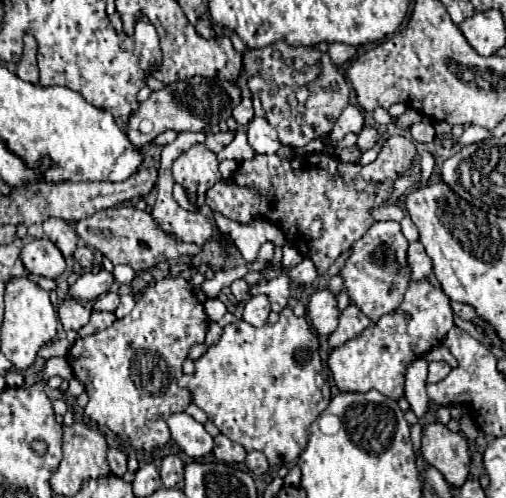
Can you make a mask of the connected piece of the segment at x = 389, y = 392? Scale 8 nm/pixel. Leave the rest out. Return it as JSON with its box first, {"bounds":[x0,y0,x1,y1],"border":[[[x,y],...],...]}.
{"bounds":[327,279,455,399],"border":[[[427,279],[411,281],[399,309],[395,309],[389,315],[383,315],[377,323],[371,323],[363,333],[359,333],[357,337],[349,339],[347,343],[343,343],[341,347],[331,351],[327,363],[329,363],[329,369],[331,369],[333,381],[339,387],[339,391],[361,391],[361,393],[365,393],[369,389],[377,389],[379,393],[383,393],[387,397],[399,399],[403,395],[403,381],[405,381],[405,371],[407,371],[409,363],[423,357],[433,347],[439,347],[443,343],[445,335],[453,327],[455,327],[455,323],[453,323],[453,311],[451,311],[451,305],[449,305],[449,297],[445,297],[445,293],[439,287],[431,285]]]}

